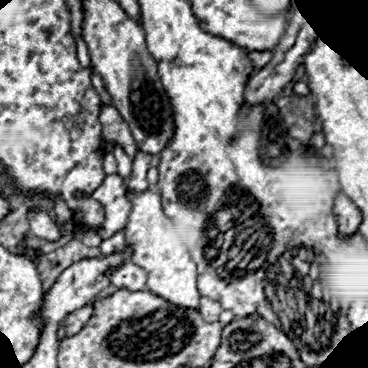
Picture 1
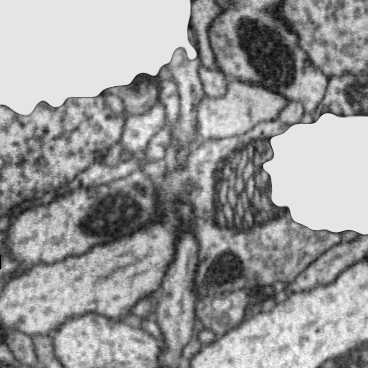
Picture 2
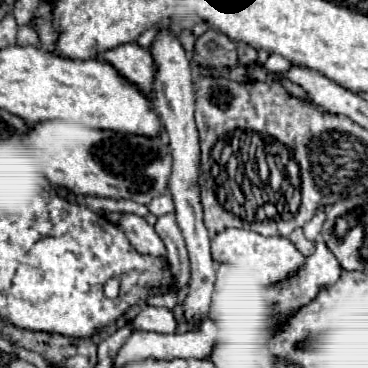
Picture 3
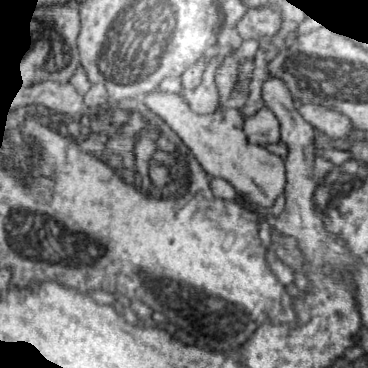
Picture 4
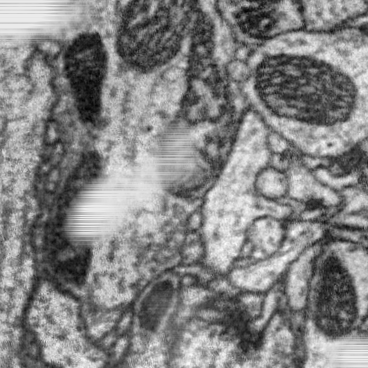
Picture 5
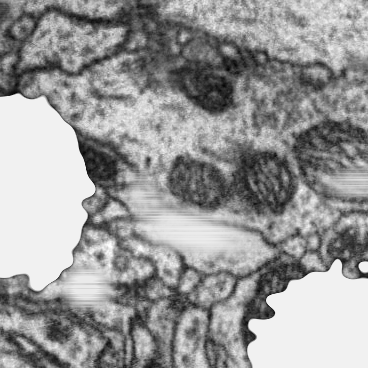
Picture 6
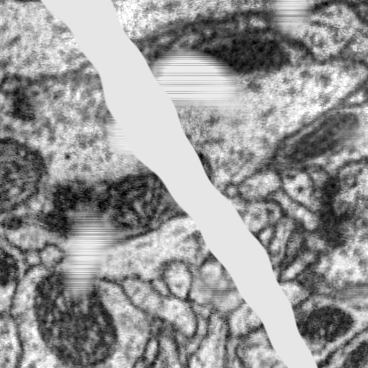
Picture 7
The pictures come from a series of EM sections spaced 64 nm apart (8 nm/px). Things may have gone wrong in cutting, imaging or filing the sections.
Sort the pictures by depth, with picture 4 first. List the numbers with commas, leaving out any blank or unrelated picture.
4, 5, 7, 6, 1, 2, 3

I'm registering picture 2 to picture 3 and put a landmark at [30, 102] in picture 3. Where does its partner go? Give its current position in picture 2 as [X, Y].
[38, 281]

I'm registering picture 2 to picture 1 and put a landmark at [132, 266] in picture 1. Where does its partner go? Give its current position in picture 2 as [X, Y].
[203, 89]

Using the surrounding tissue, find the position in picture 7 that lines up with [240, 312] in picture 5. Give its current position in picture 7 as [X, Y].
[333, 223]

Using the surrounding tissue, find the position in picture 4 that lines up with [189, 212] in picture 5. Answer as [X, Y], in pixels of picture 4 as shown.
[212, 188]

